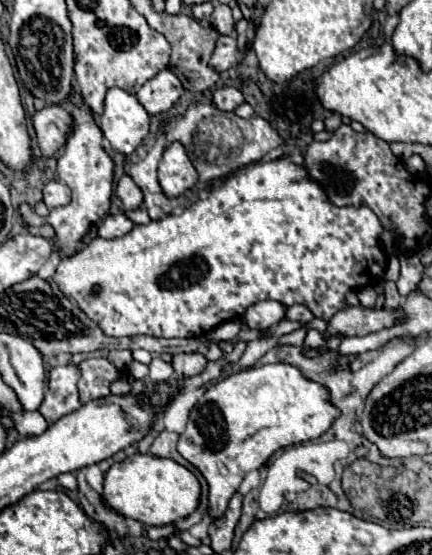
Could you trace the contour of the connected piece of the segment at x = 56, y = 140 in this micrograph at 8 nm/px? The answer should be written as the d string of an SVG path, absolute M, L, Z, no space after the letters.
M45 106L41 112L35 112L33 126L37 132L37 144L41 148L41 154L45 158L51 158L63 148L63 142L67 142L67 134L71 134L71 114L67 114L67 110L61 106Z

